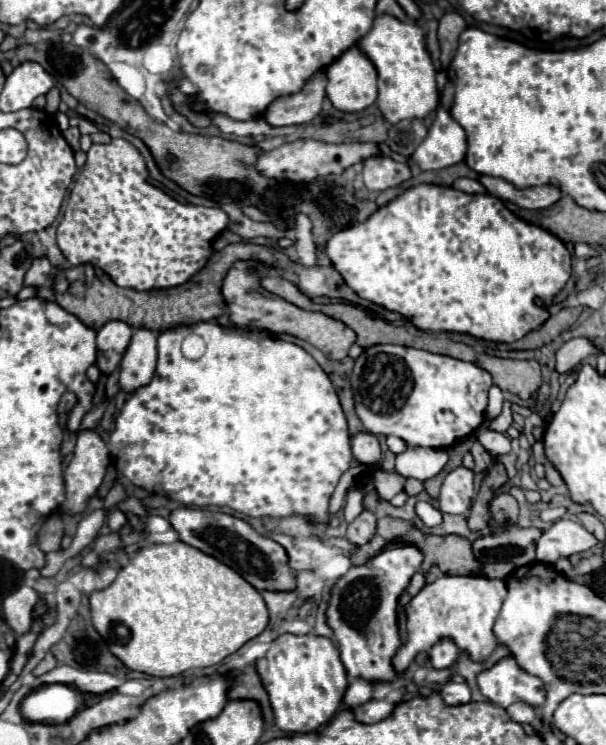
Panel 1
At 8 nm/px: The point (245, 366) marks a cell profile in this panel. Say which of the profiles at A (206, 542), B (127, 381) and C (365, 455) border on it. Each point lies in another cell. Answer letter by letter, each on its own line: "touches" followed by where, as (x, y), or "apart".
A: touches (204, 507)
B: touches (157, 352)
C: touches (351, 448)

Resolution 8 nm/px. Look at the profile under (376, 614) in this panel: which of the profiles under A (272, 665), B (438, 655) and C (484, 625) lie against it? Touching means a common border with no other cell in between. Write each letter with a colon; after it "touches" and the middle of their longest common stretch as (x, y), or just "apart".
A: touches (340, 658)
B: apart
C: touches (394, 667)

